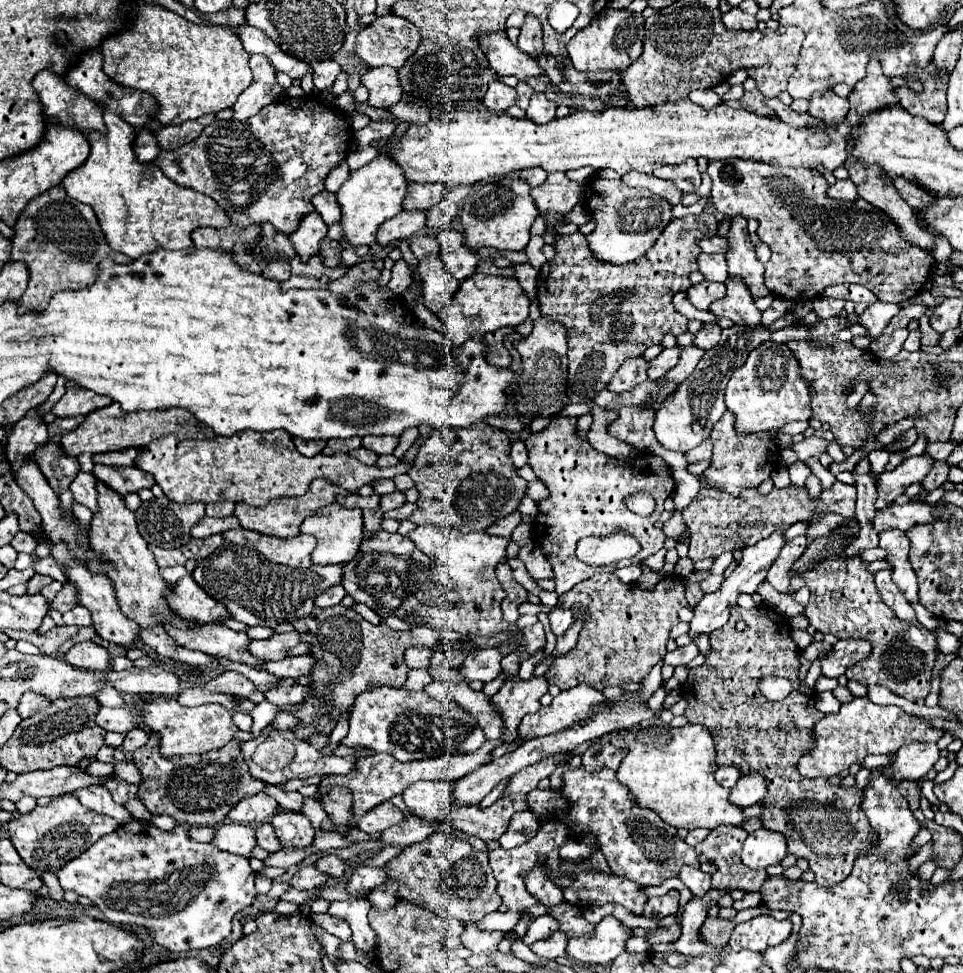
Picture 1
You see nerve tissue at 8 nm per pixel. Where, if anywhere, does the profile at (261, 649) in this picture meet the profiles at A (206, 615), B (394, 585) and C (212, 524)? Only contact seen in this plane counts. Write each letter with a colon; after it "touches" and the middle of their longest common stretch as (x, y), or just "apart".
A: apart
B: apart
C: apart

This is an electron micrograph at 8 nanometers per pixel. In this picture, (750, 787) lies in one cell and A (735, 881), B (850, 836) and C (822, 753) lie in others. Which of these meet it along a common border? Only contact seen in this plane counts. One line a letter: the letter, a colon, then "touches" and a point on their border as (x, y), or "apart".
A: apart
B: touches (764, 778)
C: apart

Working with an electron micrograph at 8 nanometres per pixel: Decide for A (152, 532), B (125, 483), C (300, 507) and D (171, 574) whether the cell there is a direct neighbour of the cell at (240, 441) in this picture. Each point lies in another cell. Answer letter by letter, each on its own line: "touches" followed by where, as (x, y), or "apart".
A: touches (184, 503)
B: touches (146, 472)
C: touches (293, 496)
D: apart

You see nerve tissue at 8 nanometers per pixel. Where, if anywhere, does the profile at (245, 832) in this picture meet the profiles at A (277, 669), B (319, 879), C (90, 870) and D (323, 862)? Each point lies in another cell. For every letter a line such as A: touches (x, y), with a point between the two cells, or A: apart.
A: apart
B: apart
C: touches (228, 852)
D: apart

